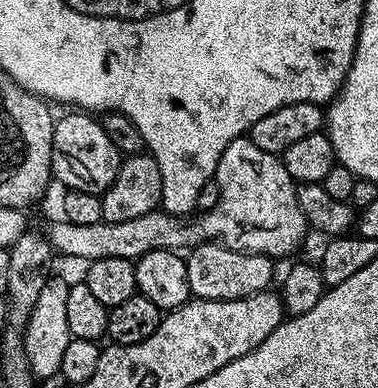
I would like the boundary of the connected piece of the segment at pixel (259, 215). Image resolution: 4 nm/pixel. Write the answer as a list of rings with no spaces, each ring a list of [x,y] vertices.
[[[249,138],[229,142],[213,179],[219,185],[217,206],[194,218],[186,220],[162,210],[141,214],[141,218],[129,218],[129,222],[104,222],[93,226],[77,226],[59,218],[51,229],[46,229],[47,241],[58,255],[60,252],[82,262],[110,256],[134,262],[153,250],[190,250],[196,244],[208,242],[218,242],[238,252],[259,252],[272,258],[298,250],[303,235],[309,232],[308,220],[298,204],[296,181],[291,179],[289,170],[285,170],[276,153],[261,150],[261,146]]]

